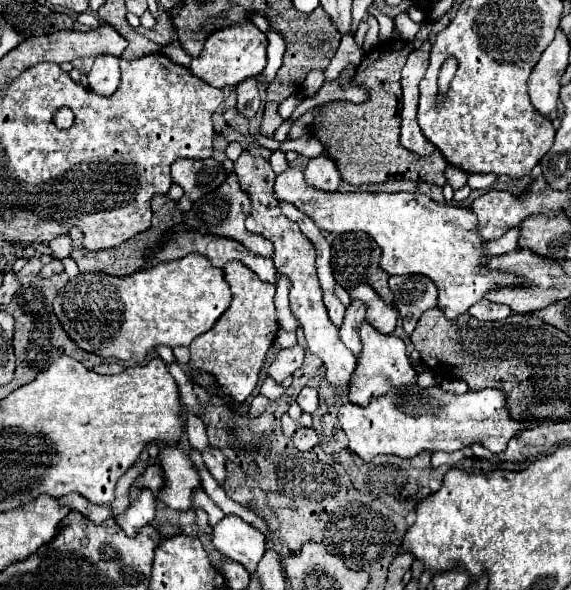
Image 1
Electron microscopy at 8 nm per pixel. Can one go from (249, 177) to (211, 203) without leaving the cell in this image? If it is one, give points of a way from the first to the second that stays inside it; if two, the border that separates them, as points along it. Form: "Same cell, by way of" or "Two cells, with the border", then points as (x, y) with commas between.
Two cells, with the border (234, 172), (238, 177), (240, 186), (248, 192), (251, 198), (251, 212), (246, 218), (246, 228), (250, 232), (262, 235)

